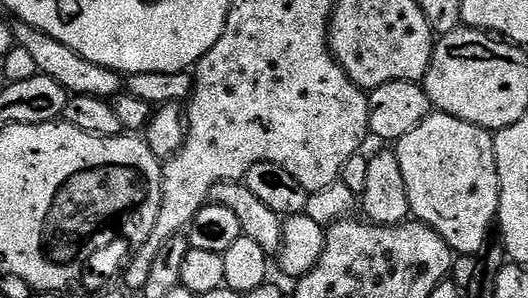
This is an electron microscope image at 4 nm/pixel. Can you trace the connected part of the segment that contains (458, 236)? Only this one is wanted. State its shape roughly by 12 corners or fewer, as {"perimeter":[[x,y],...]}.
{"perimeter":[[430,112],[396,142],[409,212],[478,253],[499,207],[488,129]]}

